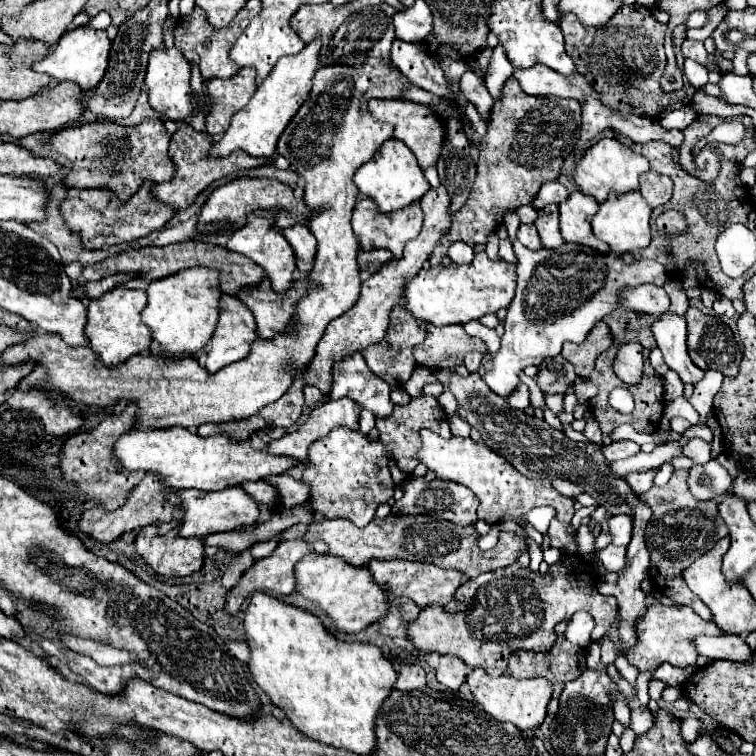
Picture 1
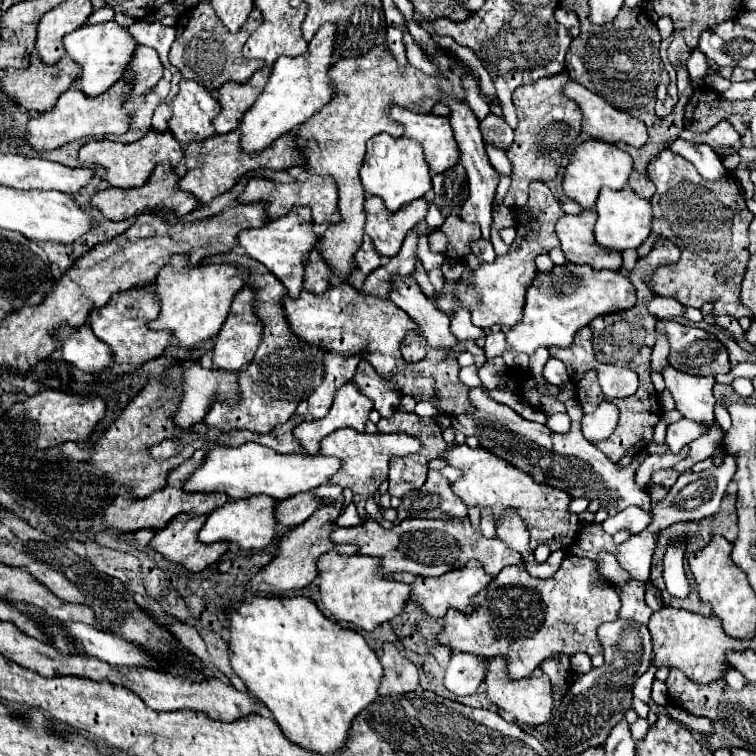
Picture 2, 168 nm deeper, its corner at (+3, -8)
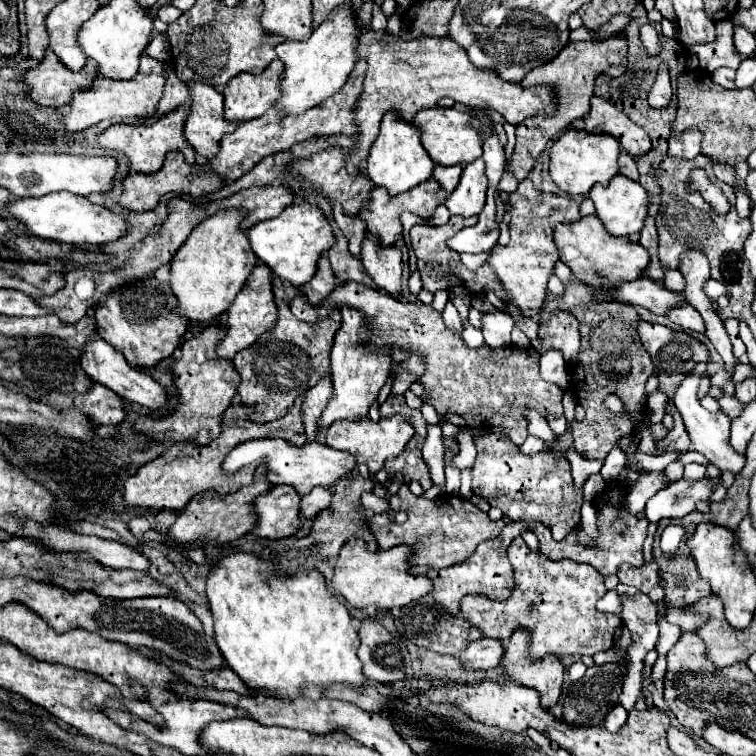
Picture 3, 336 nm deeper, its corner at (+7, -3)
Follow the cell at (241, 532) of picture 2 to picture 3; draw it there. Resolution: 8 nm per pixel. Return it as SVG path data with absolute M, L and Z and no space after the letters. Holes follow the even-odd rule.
M277 485L255 497L251 509L255 515L253 533L265 539L291 537L299 527L299 493L289 485Z

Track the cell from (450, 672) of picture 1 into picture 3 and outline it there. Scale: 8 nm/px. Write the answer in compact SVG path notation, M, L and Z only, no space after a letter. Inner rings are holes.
M479 639L467 645L459 653L459 663L463 671L487 671L501 663L503 645L495 639Z

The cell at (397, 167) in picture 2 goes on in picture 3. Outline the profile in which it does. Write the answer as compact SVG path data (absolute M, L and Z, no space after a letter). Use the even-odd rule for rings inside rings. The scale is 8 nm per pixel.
M387 111L381 121L381 133L375 139L367 159L367 177L373 181L373 185L385 187L389 195L395 197L427 181L431 177L433 167L435 163L431 161L431 157L427 155L419 141L419 131L413 125L401 121L393 111Z

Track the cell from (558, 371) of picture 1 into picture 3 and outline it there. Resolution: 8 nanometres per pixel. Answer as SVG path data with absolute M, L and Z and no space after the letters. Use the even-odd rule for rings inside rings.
M555 349L547 351L541 355L541 377L545 381L557 383L561 389L569 389L571 387L571 371L569 365L565 363L563 355Z

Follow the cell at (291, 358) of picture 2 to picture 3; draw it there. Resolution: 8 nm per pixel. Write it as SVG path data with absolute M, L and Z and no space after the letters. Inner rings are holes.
M273 275L277 323L271 331L263 333L251 347L239 351L233 359L233 367L241 377L237 385L239 403L253 409L249 419L255 423L267 423L283 417L293 401L303 395L309 385L317 385L317 381L329 371L329 353L339 323L331 317L317 321L315 325L299 321L287 305L297 293L297 287Z

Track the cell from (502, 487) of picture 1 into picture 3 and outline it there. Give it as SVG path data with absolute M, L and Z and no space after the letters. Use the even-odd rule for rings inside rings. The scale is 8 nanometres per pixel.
M497 433L475 439L477 459L471 467L473 493L499 507L513 521L535 521L551 529L555 541L563 541L579 523L583 495L575 493L569 461L549 451L523 455L509 439Z

